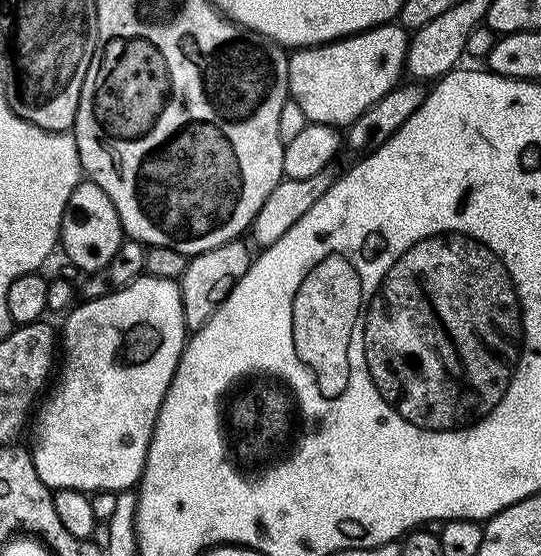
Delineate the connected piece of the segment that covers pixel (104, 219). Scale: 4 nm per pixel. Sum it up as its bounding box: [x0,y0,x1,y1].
[59,185,126,273]

